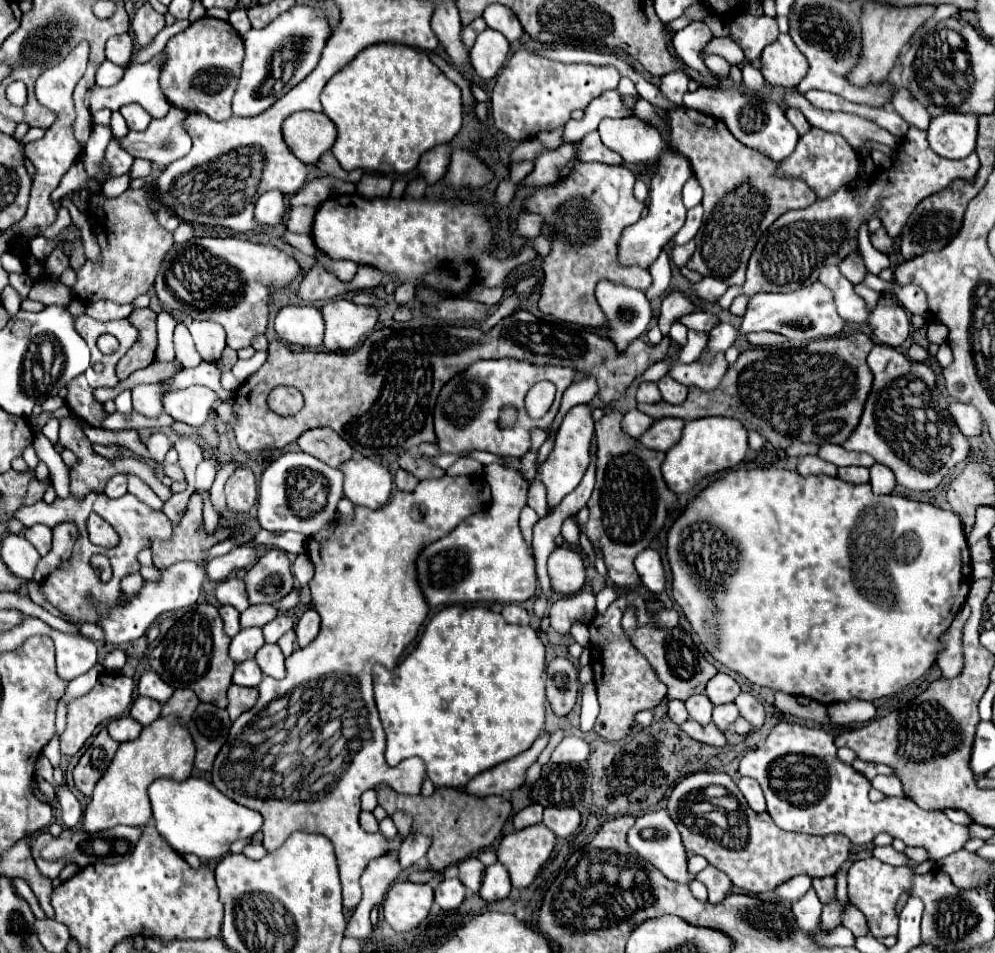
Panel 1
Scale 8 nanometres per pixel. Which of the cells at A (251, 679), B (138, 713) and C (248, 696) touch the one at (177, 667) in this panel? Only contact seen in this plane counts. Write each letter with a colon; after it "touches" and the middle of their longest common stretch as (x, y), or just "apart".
A: touches (233, 673)
B: apart
C: touches (227, 697)

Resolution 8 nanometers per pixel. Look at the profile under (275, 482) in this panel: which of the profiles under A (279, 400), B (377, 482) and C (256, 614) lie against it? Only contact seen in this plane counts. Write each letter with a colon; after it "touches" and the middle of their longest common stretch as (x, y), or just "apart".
A: apart
B: touches (342, 481)
C: apart

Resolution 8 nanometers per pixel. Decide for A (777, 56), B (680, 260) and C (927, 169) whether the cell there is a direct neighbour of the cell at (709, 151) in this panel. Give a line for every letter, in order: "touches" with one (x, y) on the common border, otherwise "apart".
A: apart
B: touches (693, 253)
C: touches (761, 236)

